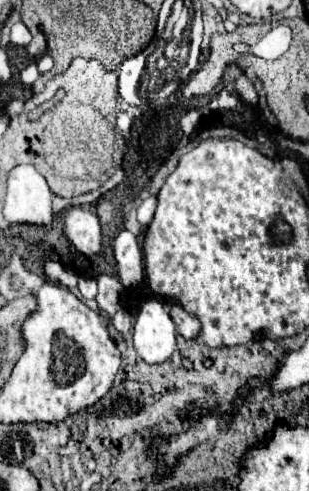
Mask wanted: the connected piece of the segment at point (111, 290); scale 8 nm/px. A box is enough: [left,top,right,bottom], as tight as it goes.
[97,275,123,317]

